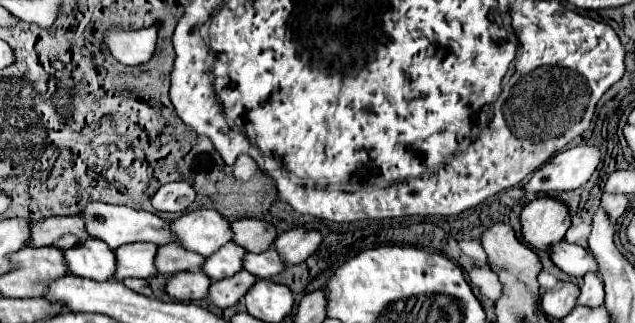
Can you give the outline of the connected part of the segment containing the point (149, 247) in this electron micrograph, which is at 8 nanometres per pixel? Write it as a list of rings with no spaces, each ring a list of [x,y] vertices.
[[[135,242],[125,244],[115,250],[117,256],[117,270],[113,280],[123,278],[151,278],[157,274],[157,268],[153,264],[153,256],[157,256],[157,244],[147,242]]]

